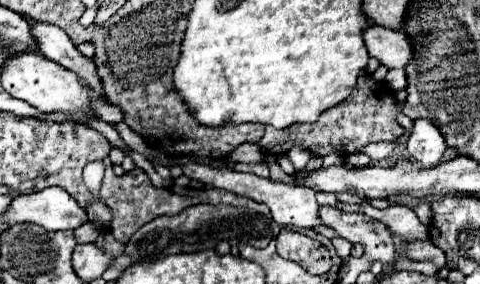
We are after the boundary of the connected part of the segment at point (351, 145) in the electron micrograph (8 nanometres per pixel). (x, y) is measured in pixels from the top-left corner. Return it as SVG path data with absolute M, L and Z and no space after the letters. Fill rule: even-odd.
M362 73L358 77L358 85L354 89L354 93L350 93L350 97L328 109L326 113L322 113L322 117L316 123L310 125L290 125L282 131L278 129L270 129L266 127L264 137L258 141L258 145L274 155L282 155L288 153L294 145L304 145L304 149L308 149L314 155L326 157L330 153L354 153L356 149L360 149L366 143L378 143L378 141L396 141L402 137L404 129L402 125L398 125L396 115L402 111L400 105L394 103L394 97L388 93L388 89L380 87L368 73Z

